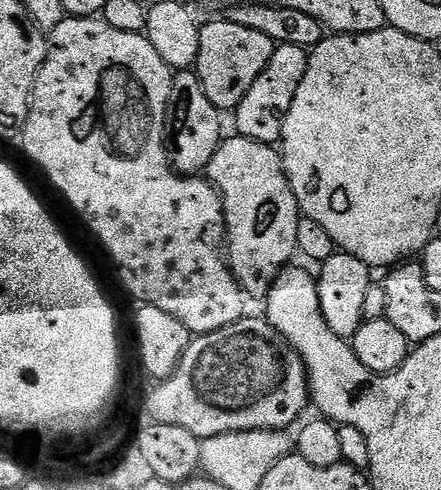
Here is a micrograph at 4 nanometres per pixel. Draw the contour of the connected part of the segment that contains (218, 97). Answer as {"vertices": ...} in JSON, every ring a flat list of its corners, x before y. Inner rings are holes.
{"vertices":[[226,20,200,25,199,35,201,48,193,69,201,80,201,88,205,88,205,96,220,112,234,111,245,100,245,92,253,88,253,80,269,64,277,44,261,32,253,32,253,28,241,28,241,24]]}

